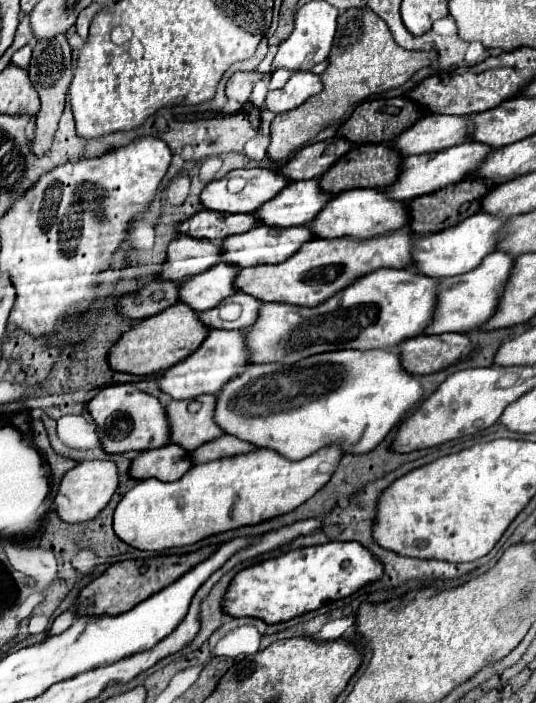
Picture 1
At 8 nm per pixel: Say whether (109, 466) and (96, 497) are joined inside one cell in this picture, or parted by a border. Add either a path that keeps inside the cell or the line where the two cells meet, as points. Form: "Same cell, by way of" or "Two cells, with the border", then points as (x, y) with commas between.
Same cell, by way of (102, 482)

